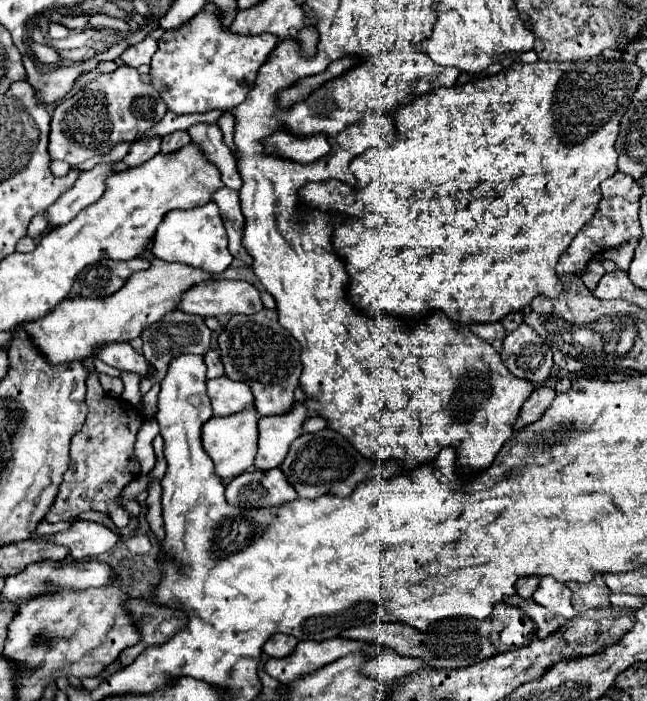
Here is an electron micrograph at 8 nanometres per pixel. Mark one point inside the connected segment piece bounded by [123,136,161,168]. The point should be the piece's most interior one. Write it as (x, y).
(142, 150)

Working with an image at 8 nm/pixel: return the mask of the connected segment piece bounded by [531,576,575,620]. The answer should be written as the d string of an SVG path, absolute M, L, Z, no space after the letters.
M543 576L539 582L539 588L535 590L535 594L531 596L535 602L539 602L539 606L555 612L555 614L563 614L567 620L571 620L575 616L575 610L571 606L571 594L569 588L549 576Z

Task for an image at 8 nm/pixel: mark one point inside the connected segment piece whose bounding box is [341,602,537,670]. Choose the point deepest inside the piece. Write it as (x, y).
(448, 644)

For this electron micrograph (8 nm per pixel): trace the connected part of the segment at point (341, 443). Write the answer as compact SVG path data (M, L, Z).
M303 434L299 436L291 448L289 456L285 456L281 470L285 472L289 484L297 490L301 498L315 500L325 494L333 496L349 496L357 484L369 480L371 476L371 462L365 460L357 450L353 450L347 440L341 438L321 438L317 434Z

